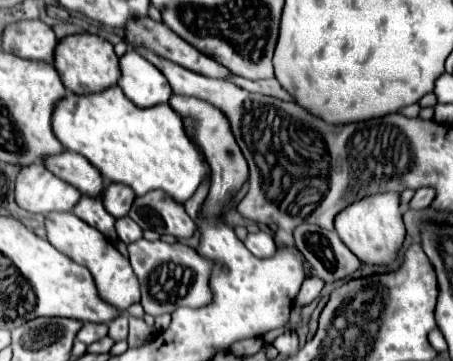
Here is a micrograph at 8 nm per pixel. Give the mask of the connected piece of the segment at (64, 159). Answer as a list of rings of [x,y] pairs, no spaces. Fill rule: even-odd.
[[[65,150],[61,154],[47,156],[47,158],[43,158],[43,164],[49,172],[53,172],[57,178],[77,186],[77,190],[81,190],[83,194],[99,196],[105,188],[99,170],[93,168],[93,164],[89,164],[77,152]]]

